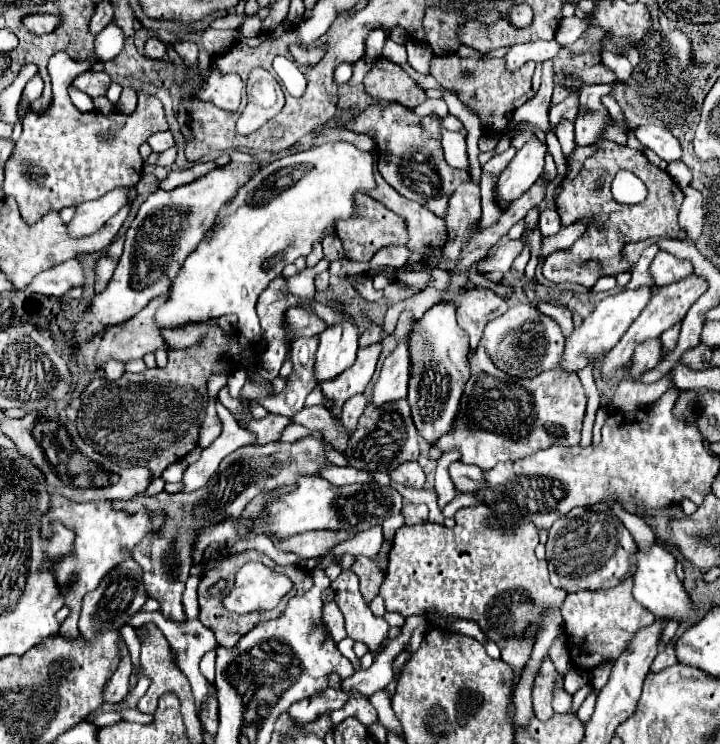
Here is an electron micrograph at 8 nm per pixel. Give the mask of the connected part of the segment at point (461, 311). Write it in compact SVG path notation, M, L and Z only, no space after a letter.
M470 289L462 297L456 309L456 319L458 325L470 335L472 349L478 345L484 325L506 311L508 311L508 303L490 289Z

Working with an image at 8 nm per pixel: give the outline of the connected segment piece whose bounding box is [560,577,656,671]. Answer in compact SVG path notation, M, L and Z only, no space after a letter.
M632 577L622 581L622 585L616 585L612 589L602 591L578 591L570 593L566 601L560 607L564 617L564 631L572 639L568 639L568 651L570 659L578 669L590 671L606 661L616 661L616 657L626 649L626 643L630 637L642 629L644 625L650 625L656 617L638 605L632 597Z

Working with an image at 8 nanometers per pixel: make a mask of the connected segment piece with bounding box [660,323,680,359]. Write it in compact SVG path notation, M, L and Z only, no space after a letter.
M680 323L674 325L674 327L670 327L668 331L664 331L664 333L660 335L660 341L662 341L662 359L664 359L670 351L674 351L674 347L676 347L676 343L678 343L678 335L680 335Z

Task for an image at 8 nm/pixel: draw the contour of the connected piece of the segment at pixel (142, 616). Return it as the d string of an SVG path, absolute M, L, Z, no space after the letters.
M138 611L138 613L134 613L134 617L130 617L130 621L128 621L128 625L132 625L134 629L140 629L140 627L144 627L144 625L148 625L148 623L156 625L156 627L164 633L164 637L168 639L170 647L174 649L174 653L176 653L176 657L178 657L178 667L180 667L180 671L188 677L188 681L190 681L190 685L192 685L192 693L194 697L196 697L196 707L200 709L202 699L216 693L214 685L210 685L210 683L204 679L204 675L200 673L200 669L198 669L198 663L200 663L202 655L204 655L206 651L216 649L214 633L212 633L210 629L206 629L204 625L200 625L200 621L190 621L190 619L186 619L186 621L170 621L168 617L162 617L162 611L154 611L154 613Z

